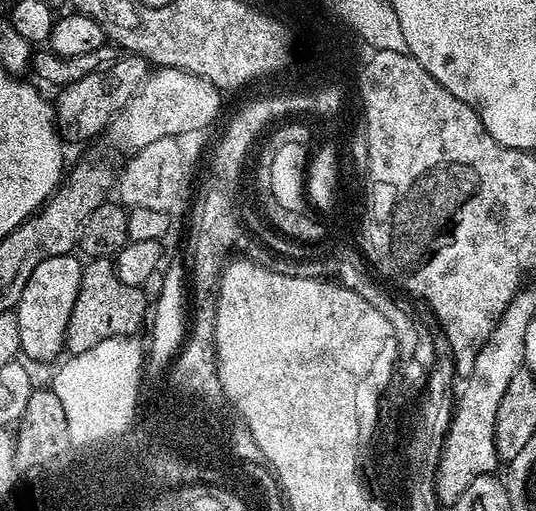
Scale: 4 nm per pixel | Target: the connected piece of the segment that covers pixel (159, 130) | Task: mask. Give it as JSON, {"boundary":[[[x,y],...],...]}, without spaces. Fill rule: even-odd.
{"boundary":[[[162,67],[150,74],[135,97],[131,97],[131,101],[127,101],[127,105],[113,118],[107,128],[107,136],[124,153],[135,152],[143,145],[151,145],[151,141],[159,137],[189,137],[192,131],[201,131],[216,121],[217,114],[221,111],[221,95],[222,92],[209,79],[193,75],[190,71],[182,71],[180,67]]]}

